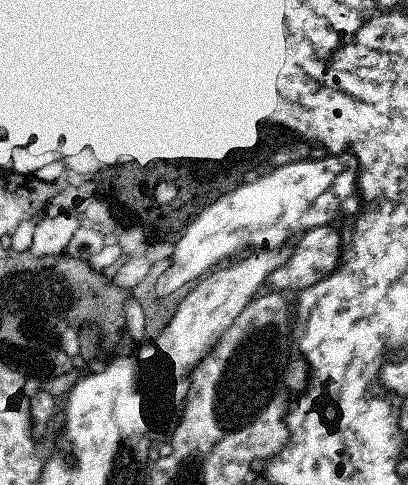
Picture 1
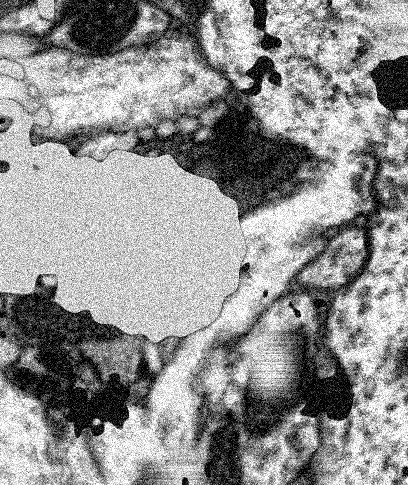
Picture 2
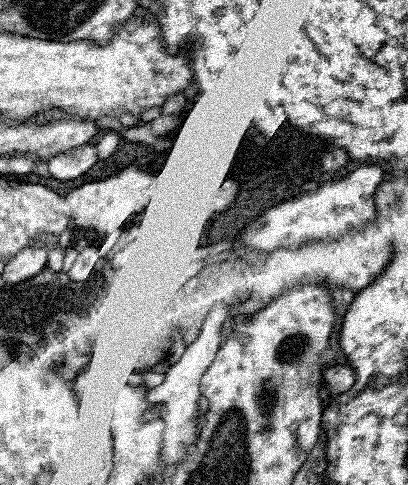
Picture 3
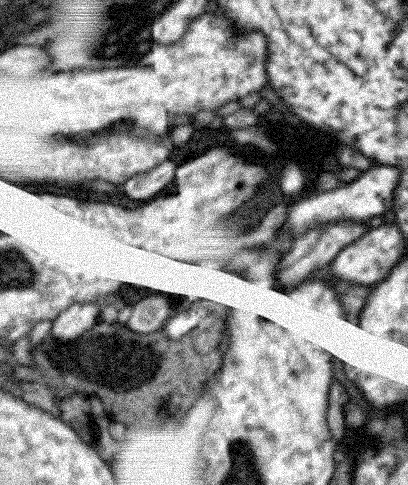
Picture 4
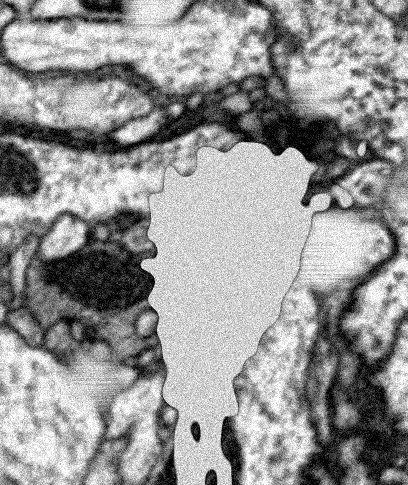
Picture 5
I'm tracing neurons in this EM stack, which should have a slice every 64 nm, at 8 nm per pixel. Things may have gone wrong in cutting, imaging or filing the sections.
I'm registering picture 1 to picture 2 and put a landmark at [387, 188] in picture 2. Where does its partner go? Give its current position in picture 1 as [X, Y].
[366, 188]

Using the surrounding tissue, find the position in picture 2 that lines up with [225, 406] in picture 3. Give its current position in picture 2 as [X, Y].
[218, 411]

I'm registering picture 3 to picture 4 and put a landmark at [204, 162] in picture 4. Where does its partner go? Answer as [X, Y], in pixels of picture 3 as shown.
[129, 169]

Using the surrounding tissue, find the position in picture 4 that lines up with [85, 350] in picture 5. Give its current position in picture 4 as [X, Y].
[104, 431]

